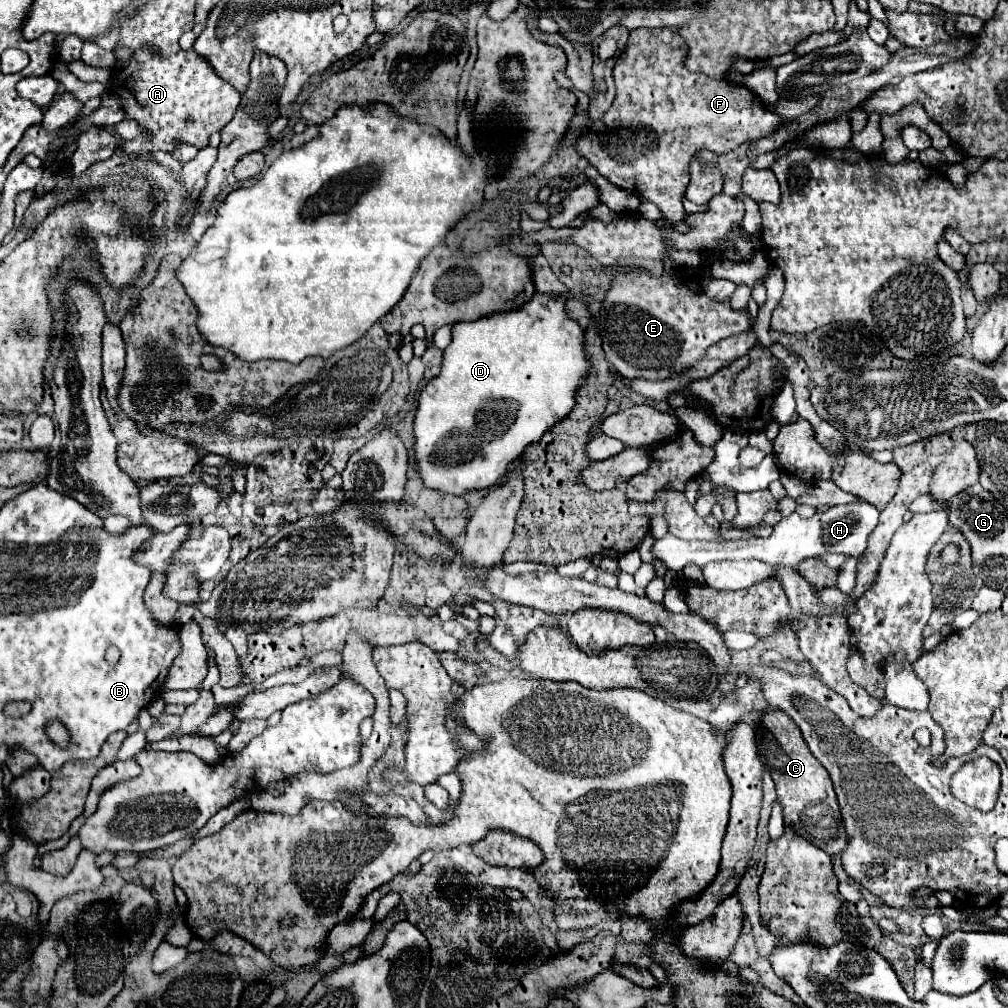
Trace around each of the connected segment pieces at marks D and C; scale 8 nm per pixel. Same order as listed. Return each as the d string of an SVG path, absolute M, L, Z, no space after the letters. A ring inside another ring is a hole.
M533 294L531 302L525 302L519 310L509 310L509 312L495 312L491 316L483 316L475 322L457 322L453 324L451 330L451 344L443 350L443 360L441 360L441 372L439 376L435 376L433 380L429 380L429 384L421 390L419 396L419 408L415 414L415 456L417 456L417 470L425 482L425 486L429 488L437 488L441 492L449 492L455 496L461 496L465 490L479 490L479 488L489 488L493 484L499 482L499 478L503 478L503 474L507 472L507 466L519 458L525 448L529 444L539 442L539 438L553 428L557 422L561 422L575 406L575 398L577 392L581 390L581 386L585 384L585 380L589 378L591 372L591 362L585 350L585 330L579 326L577 320L569 318L567 310L565 310L565 298L563 296L553 296L553 294Z
M765 710L757 724L757 746L759 760L771 772L777 790L777 802L783 808L785 826L791 828L797 836L803 836L811 844L825 850L829 856L841 854L847 844L843 826L839 822L839 806L831 786L827 770L817 762L817 758L807 750L799 728L783 710Z

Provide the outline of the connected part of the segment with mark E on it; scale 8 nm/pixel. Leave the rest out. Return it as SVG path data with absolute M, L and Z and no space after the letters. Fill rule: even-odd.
M623 266L615 272L597 326L607 360L627 380L667 380L695 366L711 344L751 328L747 310L735 312L729 302L709 300L697 278L683 278L679 286L675 276L657 278L639 266Z

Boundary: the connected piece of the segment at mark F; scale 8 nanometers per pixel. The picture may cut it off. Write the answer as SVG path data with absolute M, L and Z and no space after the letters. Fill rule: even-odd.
M671 28L631 30L627 46L619 54L613 68L617 96L611 108L603 114L603 118L595 122L595 132L591 134L591 142L587 134L575 146L577 152L581 152L583 158L587 158L587 162L599 170L601 176L605 176L615 186L629 190L633 194L643 192L645 200L657 204L663 216L671 222L677 222L685 214L681 196L689 184L687 164L695 152L707 148L715 154L725 154L729 150L739 148L745 142L767 138L787 128L793 122L791 118L787 120L767 110L765 104L743 84L731 80L713 80L707 78L705 74L689 72L685 68L685 60L687 60L687 44Z

